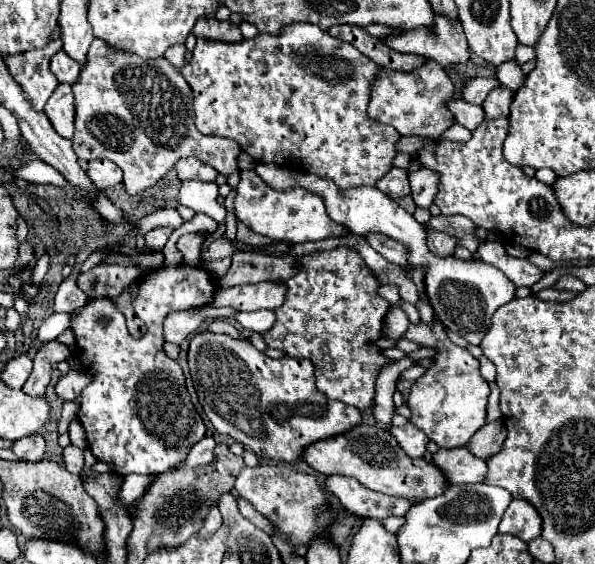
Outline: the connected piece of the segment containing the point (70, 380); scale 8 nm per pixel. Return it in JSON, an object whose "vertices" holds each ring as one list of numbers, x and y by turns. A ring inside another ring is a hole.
{"vertices":[[71,370,67,376,63,376,63,378,59,380,59,398,61,398,63,402,75,400,89,382,91,382,91,374,89,374,89,372,83,374,83,372]]}

